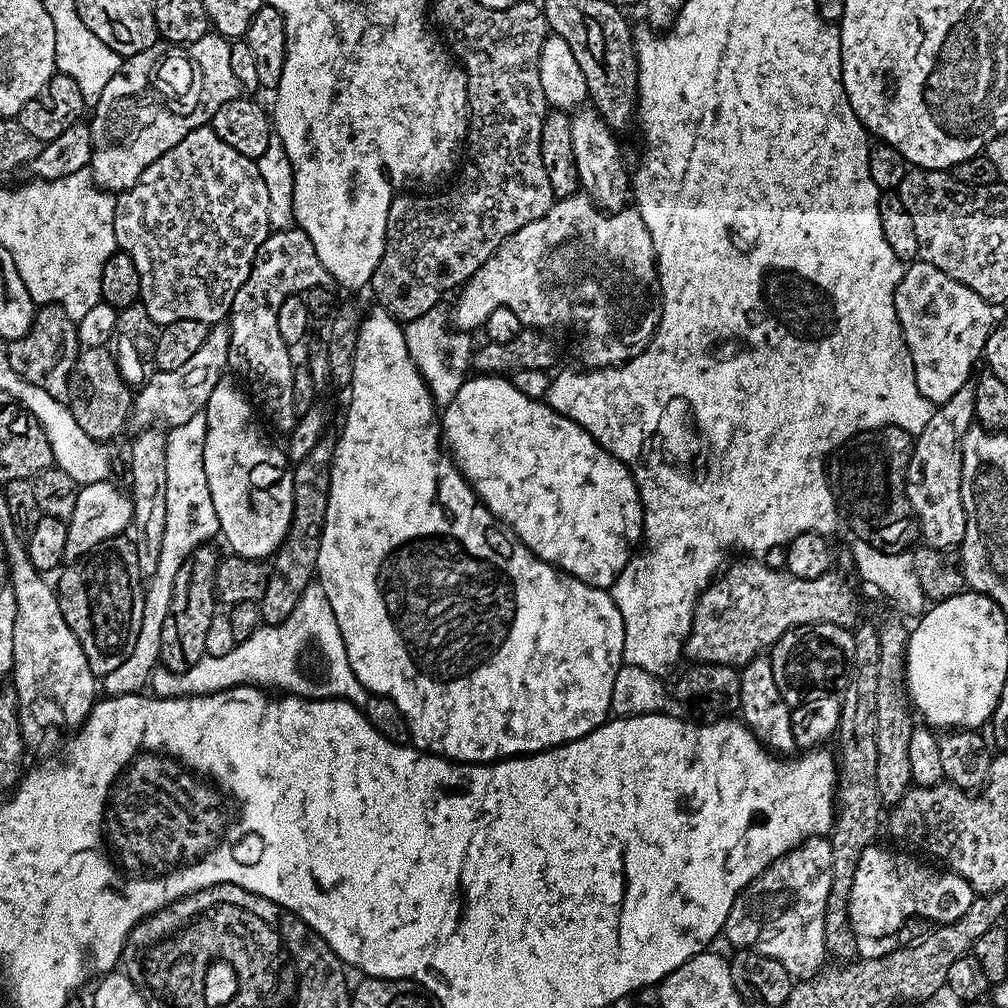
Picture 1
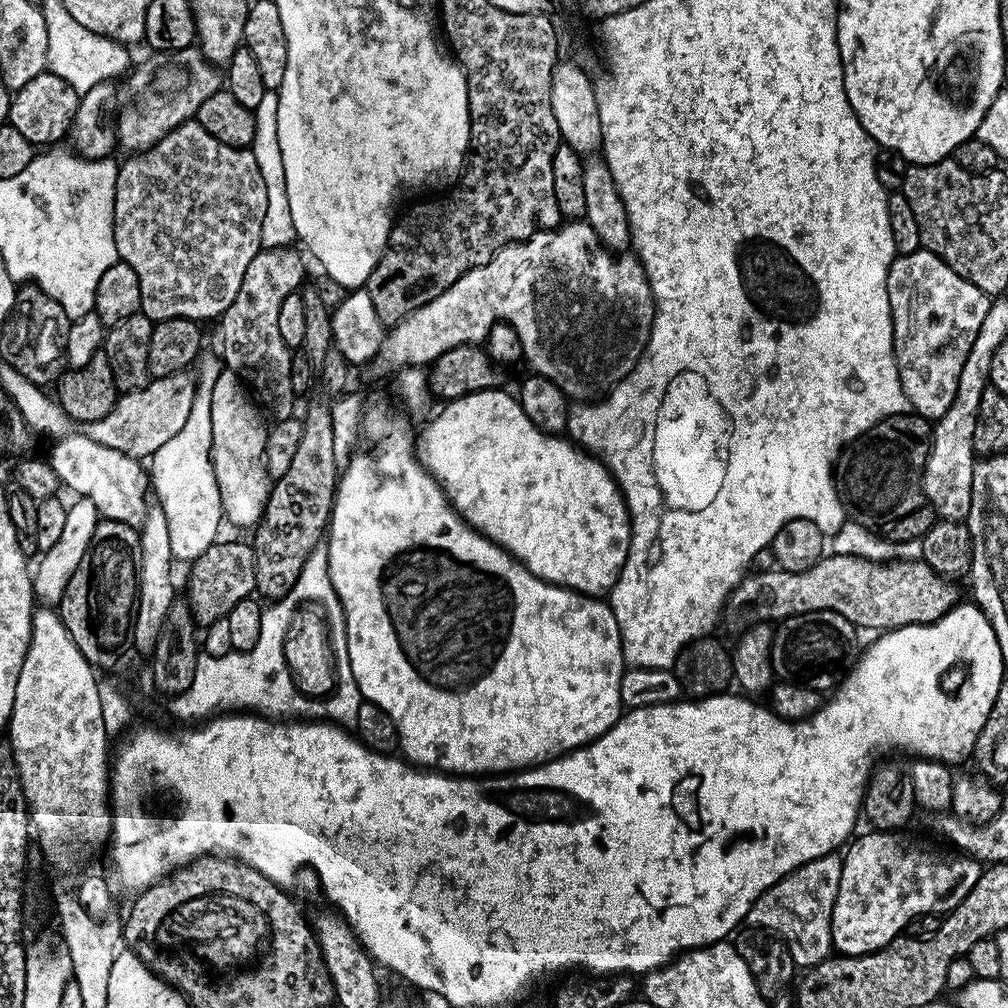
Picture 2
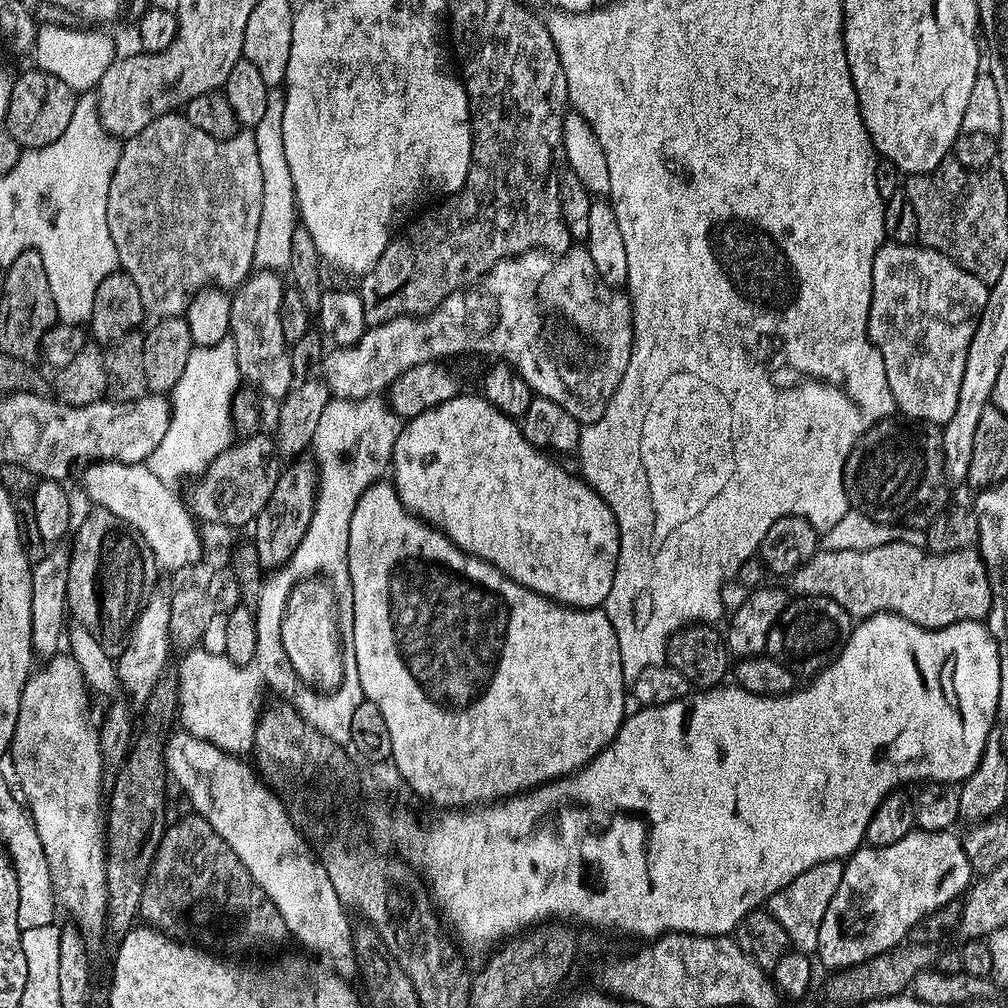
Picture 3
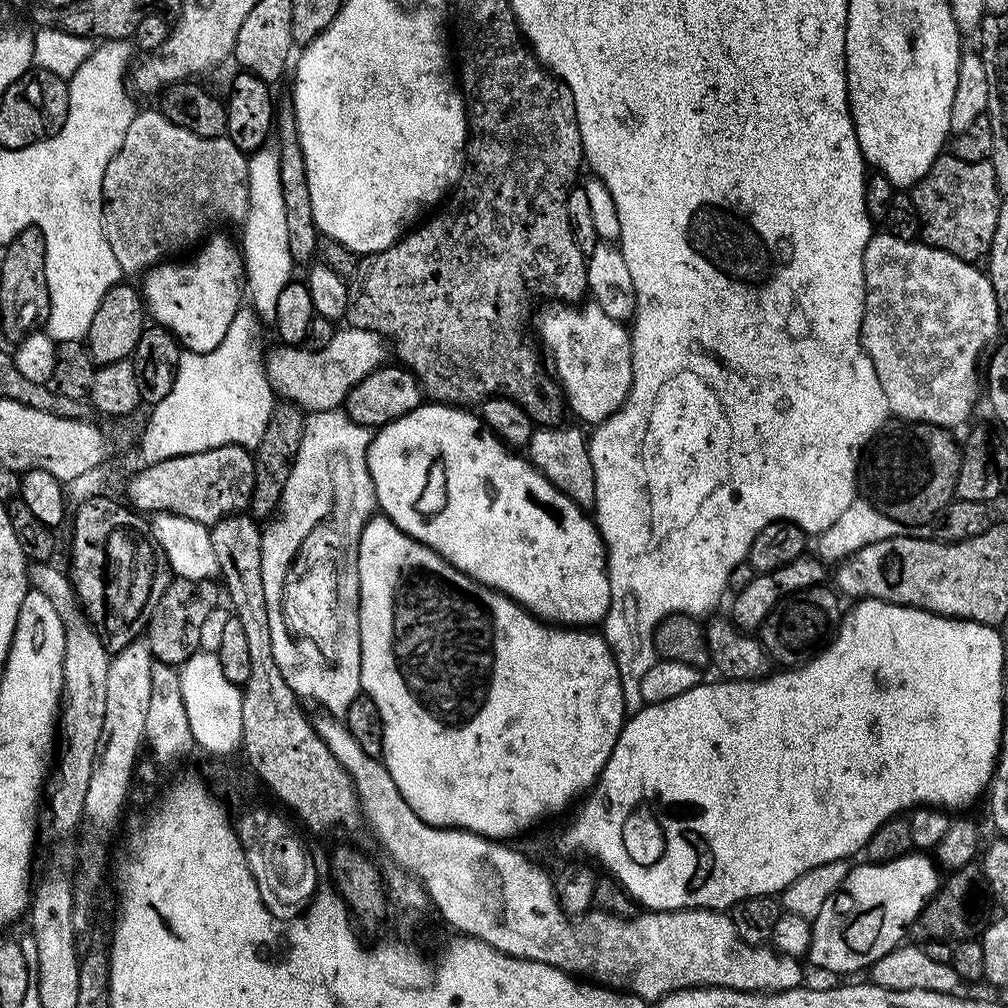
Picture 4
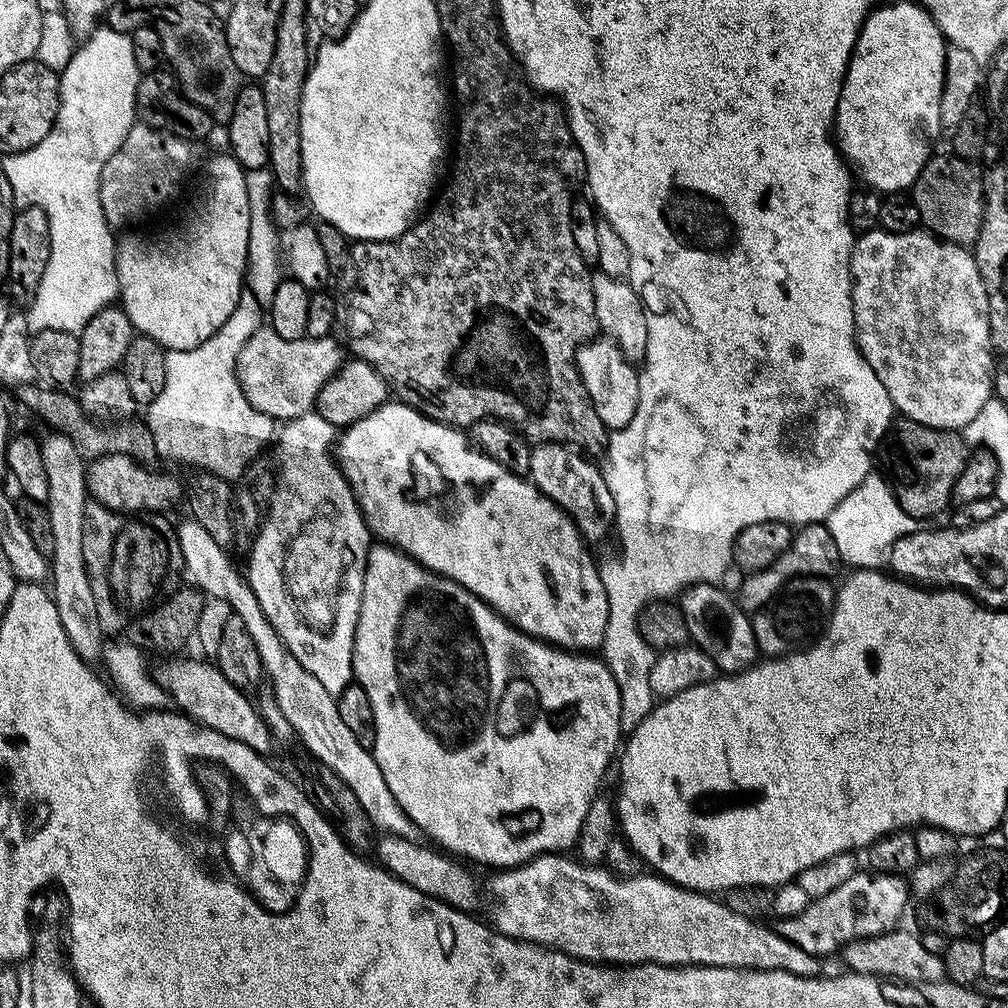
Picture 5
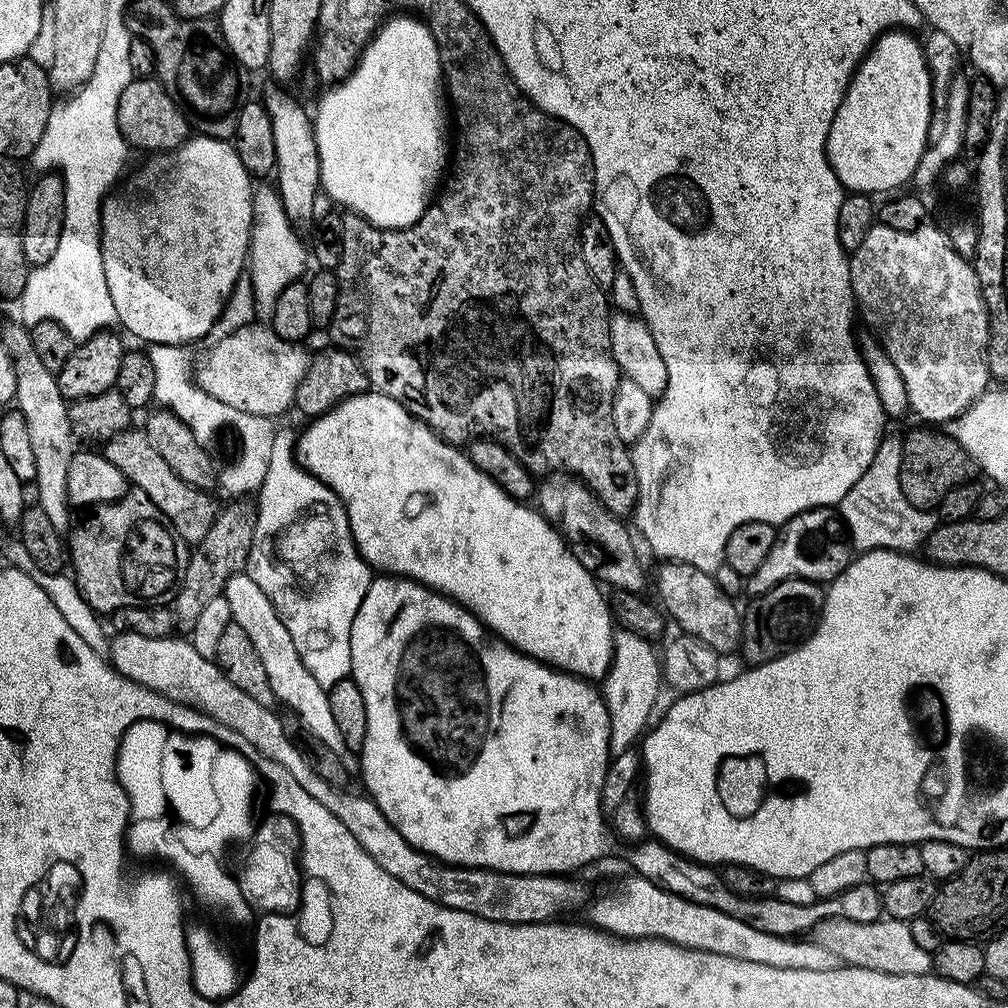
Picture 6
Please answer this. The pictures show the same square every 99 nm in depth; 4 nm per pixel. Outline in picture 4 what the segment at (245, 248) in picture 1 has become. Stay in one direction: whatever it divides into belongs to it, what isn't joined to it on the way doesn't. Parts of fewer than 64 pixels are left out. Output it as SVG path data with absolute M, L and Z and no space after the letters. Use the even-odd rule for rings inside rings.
M159 110L137 111L118 154L110 158L110 166L102 174L104 237L110 242L110 250L114 250L114 258L118 258L121 273L128 278L139 277L149 268L184 254L179 252L186 251L191 244L199 245L215 224L223 220L243 221L247 214L247 164L246 153L238 150L227 135L202 138L170 122Z

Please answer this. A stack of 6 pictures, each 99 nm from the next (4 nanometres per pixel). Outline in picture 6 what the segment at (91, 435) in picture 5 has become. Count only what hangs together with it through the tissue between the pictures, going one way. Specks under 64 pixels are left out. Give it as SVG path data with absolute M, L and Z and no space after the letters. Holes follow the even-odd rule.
M129 426L125 432L119 432L117 436L103 441L102 455L122 470L135 489L147 494L147 497L158 506L160 515L169 523L173 533L183 543L186 541L199 544L204 540L206 531L209 530L219 512L219 503L216 504L211 493L190 486L174 470L171 470L161 454L154 450L153 443L147 438L144 430Z

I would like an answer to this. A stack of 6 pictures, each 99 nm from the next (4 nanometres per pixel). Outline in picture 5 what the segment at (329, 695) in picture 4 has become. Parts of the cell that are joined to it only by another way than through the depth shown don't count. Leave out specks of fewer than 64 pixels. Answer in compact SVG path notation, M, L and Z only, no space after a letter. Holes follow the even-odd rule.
M313 410L299 415L298 418L285 421L281 428L278 438L278 462L276 461L278 467L276 491L273 492L266 509L266 519L261 523L252 542L250 549L252 557L248 560L246 579L254 590L266 618L270 618L290 654L294 654L294 658L298 658L298 662L302 662L302 666L306 666L306 670L310 670L310 674L314 674L314 678L318 678L318 682L322 682L322 686L326 686L326 690L330 690L330 694L337 697L354 680L352 647L356 637L358 614L362 606L364 578L344 576L346 586L342 592L336 628L330 636L316 636L312 632L306 632L306 628L290 612L290 604L282 590L278 572L280 572L282 552L288 548L288 544L294 548L296 540L300 538L298 536L300 528L310 518L314 518L320 512L320 508L324 510L324 504L320 506L320 502L332 502L332 506L340 504L340 508L346 510L360 506L360 503L356 501L356 493L348 485L348 480L333 454L336 429L332 423Z

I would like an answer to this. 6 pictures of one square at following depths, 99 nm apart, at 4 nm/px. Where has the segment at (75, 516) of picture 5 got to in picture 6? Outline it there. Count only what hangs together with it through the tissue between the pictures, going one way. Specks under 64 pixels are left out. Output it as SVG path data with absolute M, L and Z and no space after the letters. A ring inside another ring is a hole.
M23 323L8 324L4 328L2 343L10 350L10 358L14 362L14 378L16 379L15 407L26 418L26 427L30 429L30 447L34 449L34 470L36 478L35 503L46 510L54 530L67 533L70 527L70 501L66 478L70 475L70 462L78 451L78 441L70 426L68 417L69 401L64 399L62 390L58 390L56 373L42 366L38 354L34 351L31 331Z

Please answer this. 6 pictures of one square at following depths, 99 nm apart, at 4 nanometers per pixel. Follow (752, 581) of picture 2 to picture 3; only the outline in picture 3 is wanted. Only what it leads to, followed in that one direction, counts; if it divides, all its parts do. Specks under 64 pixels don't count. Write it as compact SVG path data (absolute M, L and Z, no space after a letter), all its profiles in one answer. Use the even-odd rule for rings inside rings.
M892 541L873 549L818 550L809 564L803 564L790 577L791 591L797 597L825 596L838 602L854 618L874 616L877 612L891 612L914 622L920 628L945 628L958 622L987 621L992 605L992 591L984 559L976 548L957 552L930 552L904 541Z

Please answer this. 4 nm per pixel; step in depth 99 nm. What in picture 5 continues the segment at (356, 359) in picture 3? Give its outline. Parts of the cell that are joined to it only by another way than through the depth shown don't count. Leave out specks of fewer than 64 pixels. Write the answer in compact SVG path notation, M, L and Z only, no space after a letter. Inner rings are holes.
M263 326L251 334L236 368L242 389L254 409L266 414L275 422L285 422L313 411L318 392L333 374L340 369L342 355L335 335L322 338L287 340L270 326ZM607 338L587 341L579 349L575 361L582 382L590 394L590 400L594 402L594 410L598 410L598 418L602 418L604 427L609 430L625 428L638 410L640 373L634 367L633 361L624 357L615 340Z

